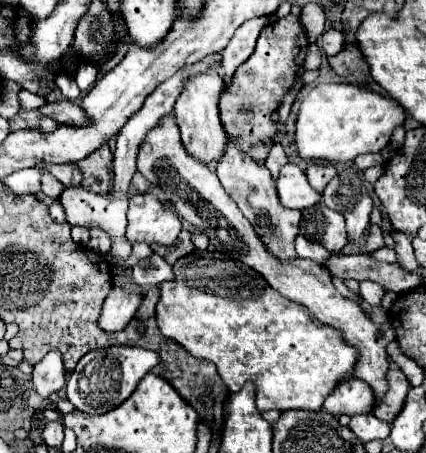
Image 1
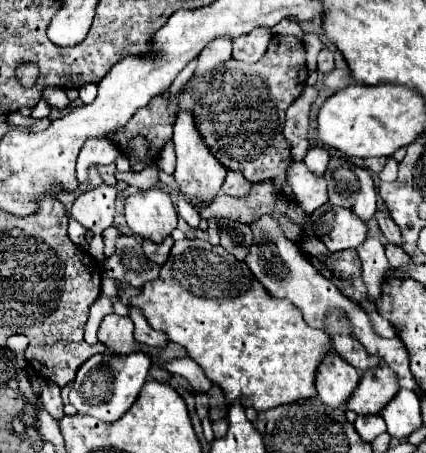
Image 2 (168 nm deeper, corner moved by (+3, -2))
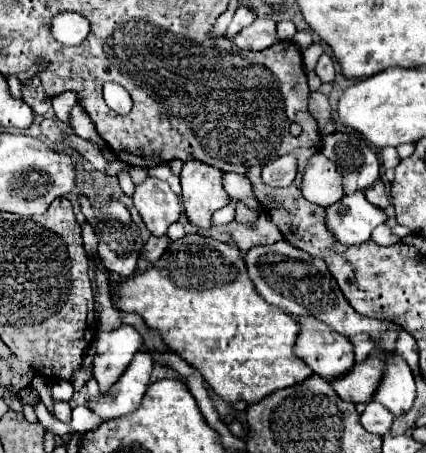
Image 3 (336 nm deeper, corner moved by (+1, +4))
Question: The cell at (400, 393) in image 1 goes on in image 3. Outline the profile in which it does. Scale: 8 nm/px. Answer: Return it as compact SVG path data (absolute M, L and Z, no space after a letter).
M371 356L361 364L355 364L349 374L333 382L335 392L353 404L367 404L373 400L377 386L385 376L385 360L379 356Z

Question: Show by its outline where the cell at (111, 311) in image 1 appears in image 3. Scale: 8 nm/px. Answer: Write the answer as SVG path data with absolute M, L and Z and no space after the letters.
M123 324L111 332L97 332L93 376L97 378L101 390L109 390L109 386L123 374L123 366L131 362L133 354L141 346L141 334L129 324Z

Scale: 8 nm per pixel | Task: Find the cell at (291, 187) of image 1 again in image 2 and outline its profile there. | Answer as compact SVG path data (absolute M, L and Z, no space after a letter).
M293 162L287 172L289 186L293 188L293 194L297 198L297 204L303 212L311 214L325 202L329 202L327 196L327 180L323 176L313 174L305 162Z

